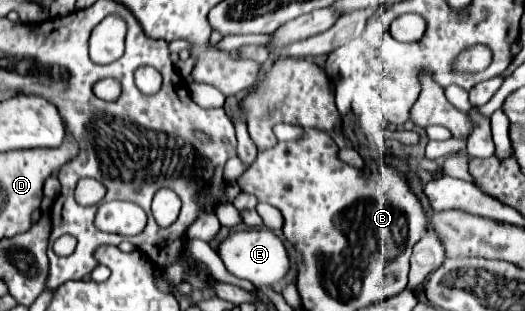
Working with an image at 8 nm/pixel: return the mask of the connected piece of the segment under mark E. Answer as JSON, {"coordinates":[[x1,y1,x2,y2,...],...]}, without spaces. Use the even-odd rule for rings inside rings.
{"coordinates":[[254,228,254,230,230,234,220,244,218,256,222,258,230,274,234,274,236,278,250,280,258,290,262,290,264,286,274,286,276,282,282,282,286,278,286,272,290,270,290,256,286,254,286,246,268,228,262,228,262,230]]}

